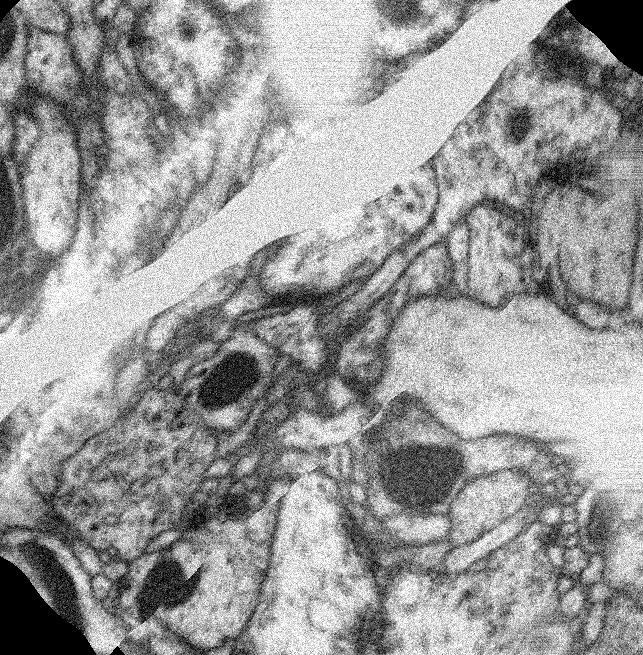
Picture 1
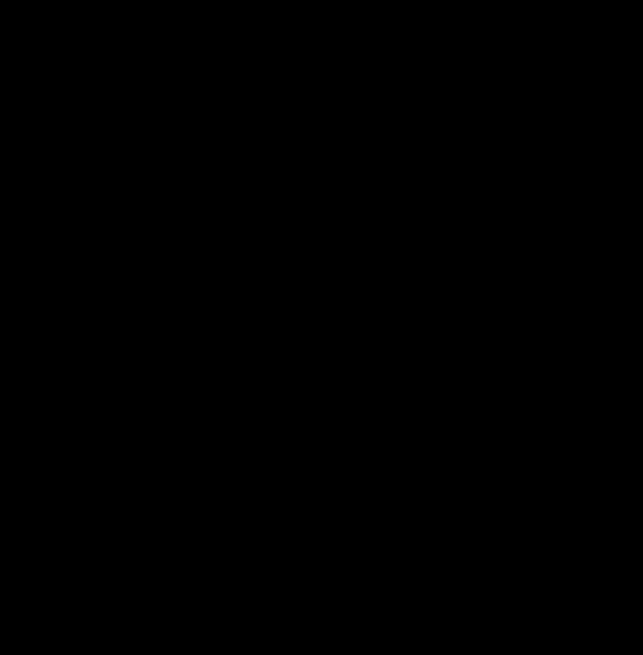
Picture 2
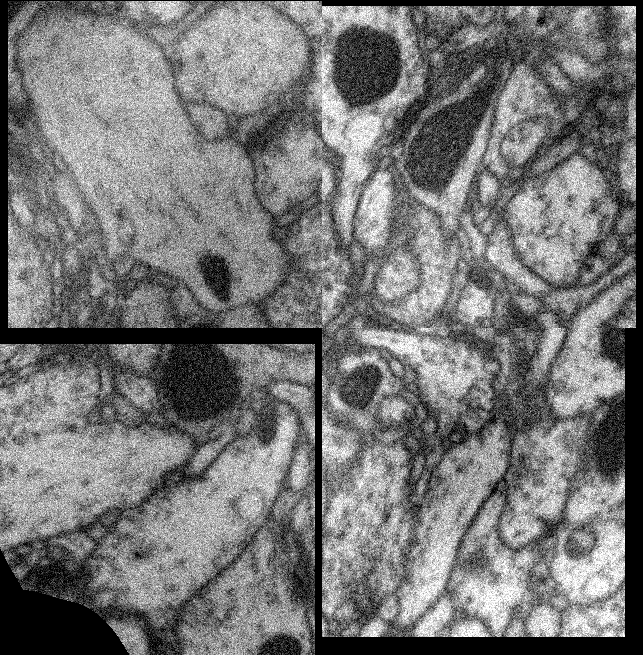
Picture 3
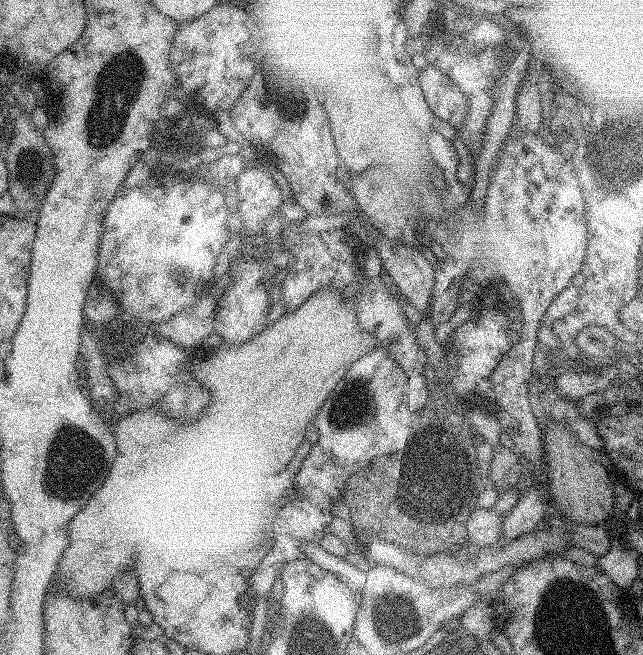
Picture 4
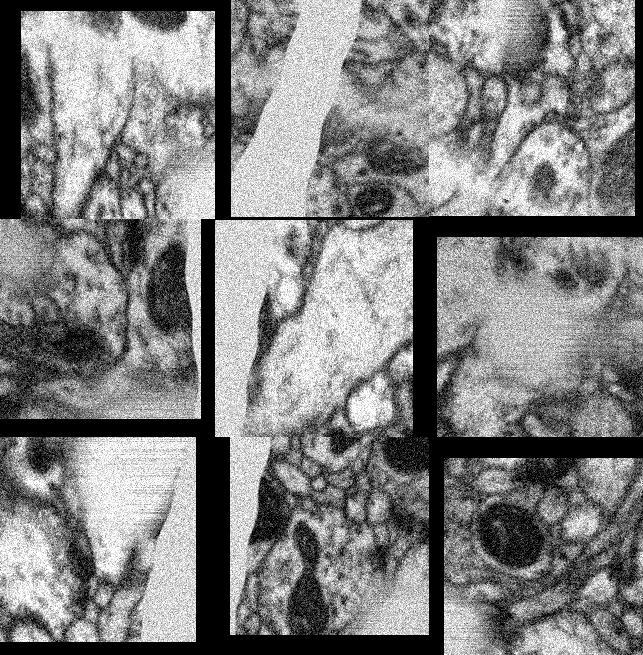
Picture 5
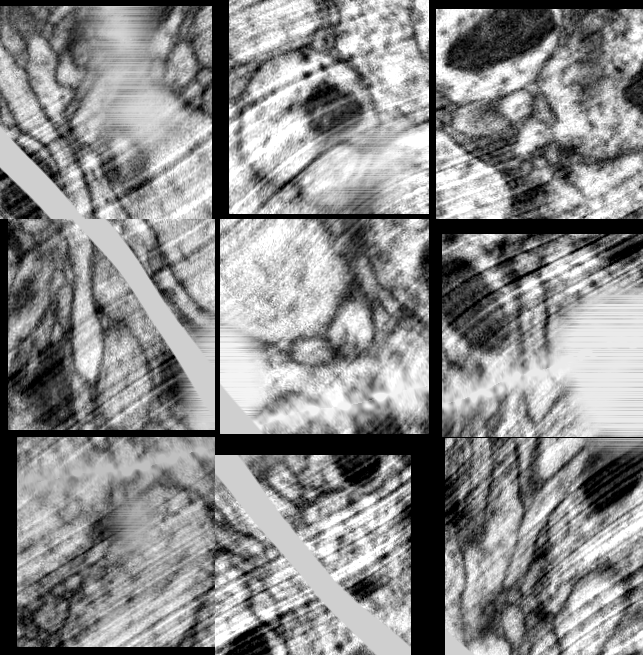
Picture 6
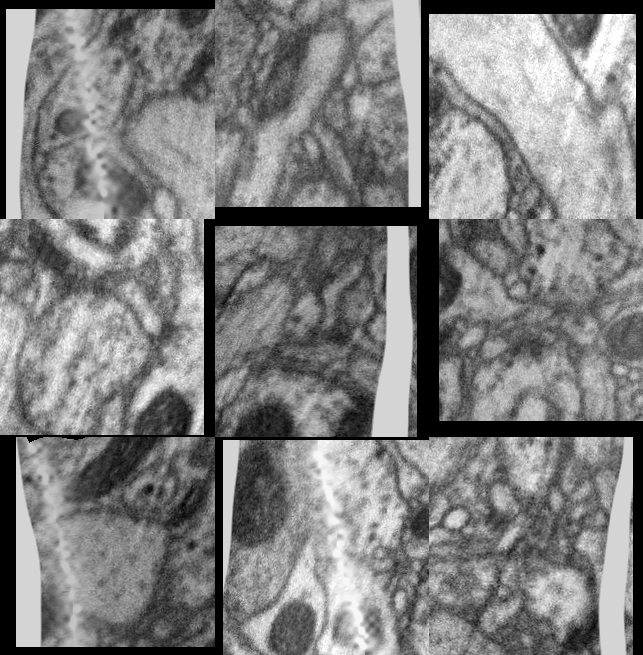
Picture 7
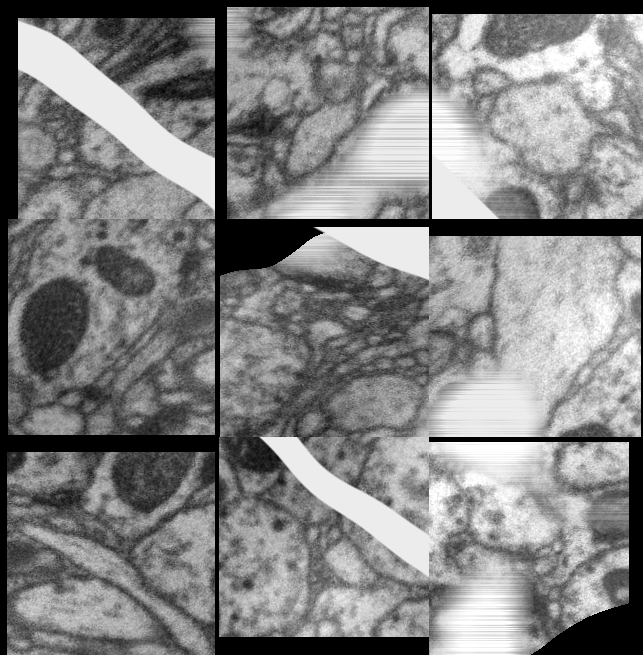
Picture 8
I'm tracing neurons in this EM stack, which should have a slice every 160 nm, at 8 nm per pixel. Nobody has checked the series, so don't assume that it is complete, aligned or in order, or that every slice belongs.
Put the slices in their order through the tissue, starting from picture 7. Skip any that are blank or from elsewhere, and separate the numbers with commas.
7, 4, 5, 8, 6, 1, 3

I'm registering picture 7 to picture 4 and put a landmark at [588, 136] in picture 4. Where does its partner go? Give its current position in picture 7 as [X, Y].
[246, 134]

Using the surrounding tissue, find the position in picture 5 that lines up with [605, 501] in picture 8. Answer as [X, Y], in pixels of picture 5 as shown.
[49, 101]

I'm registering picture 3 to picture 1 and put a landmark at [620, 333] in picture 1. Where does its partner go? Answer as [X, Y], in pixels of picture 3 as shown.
[166, 93]

